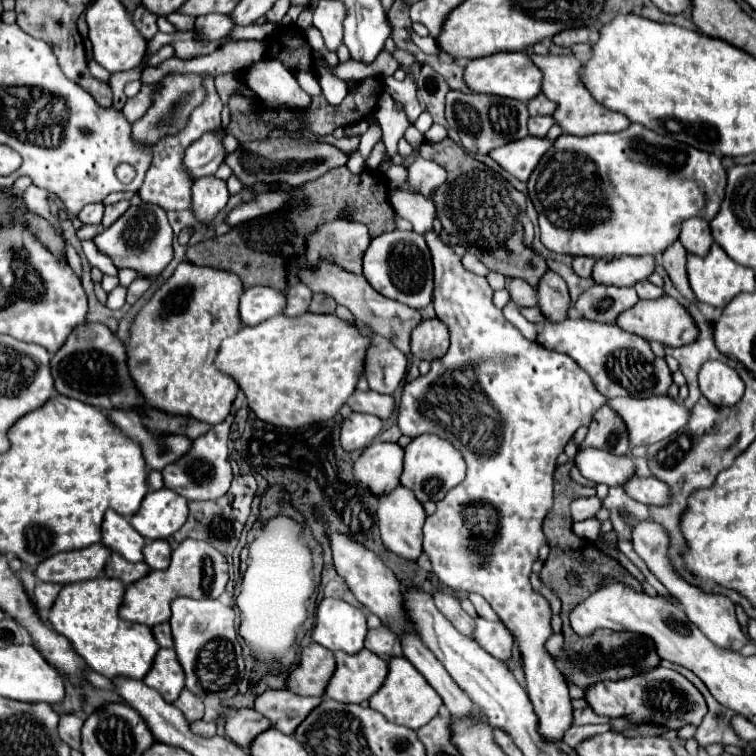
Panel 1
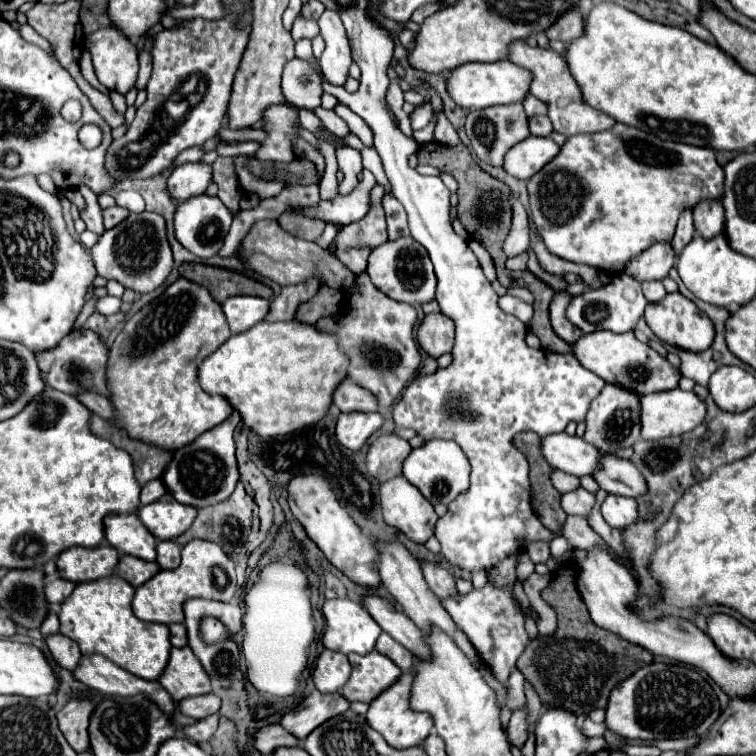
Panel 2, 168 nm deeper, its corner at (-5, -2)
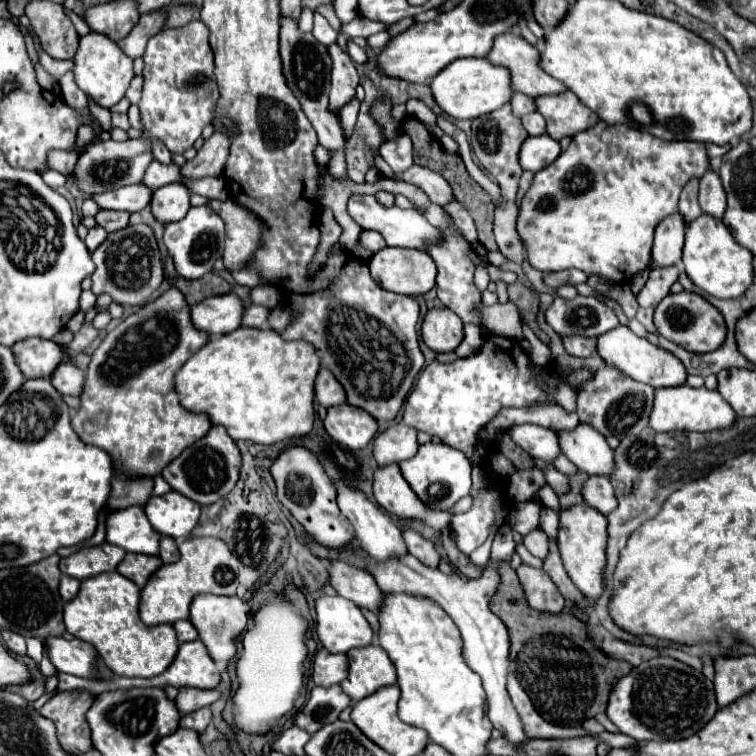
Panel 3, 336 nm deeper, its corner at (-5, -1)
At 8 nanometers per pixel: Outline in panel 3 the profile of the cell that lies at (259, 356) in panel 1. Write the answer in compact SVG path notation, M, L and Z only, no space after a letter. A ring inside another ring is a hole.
M238 327L232 333L210 339L196 355L192 355L176 373L174 391L186 411L208 415L210 423L226 427L234 441L244 439L272 445L288 437L310 433L314 421L314 379L318 369L320 361L312 345L300 341L286 343L272 329Z

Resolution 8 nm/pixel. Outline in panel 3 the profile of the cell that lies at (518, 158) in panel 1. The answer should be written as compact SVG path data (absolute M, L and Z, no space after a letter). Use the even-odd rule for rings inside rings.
M550 135L528 137L520 149L520 165L532 173L538 173L560 155L560 143Z

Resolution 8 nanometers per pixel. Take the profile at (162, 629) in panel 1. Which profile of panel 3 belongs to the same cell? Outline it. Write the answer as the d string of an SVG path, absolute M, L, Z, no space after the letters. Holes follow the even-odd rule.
M188 619L176 621L176 623L174 623L174 629L176 629L176 633L178 633L178 641L180 641L180 643L198 639L198 631L194 629L194 625L192 625Z

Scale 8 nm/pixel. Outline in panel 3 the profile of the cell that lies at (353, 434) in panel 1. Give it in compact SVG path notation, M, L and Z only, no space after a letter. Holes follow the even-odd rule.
M342 403L328 409L328 415L324 419L324 429L334 441L356 451L364 449L374 439L378 423L366 411Z

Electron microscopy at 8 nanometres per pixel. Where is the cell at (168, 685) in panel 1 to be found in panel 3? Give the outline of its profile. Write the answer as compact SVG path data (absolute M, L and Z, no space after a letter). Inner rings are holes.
M196 639L190 643L182 643L174 663L158 677L150 679L152 687L198 687L198 689L214 689L218 685L218 667L206 651L206 645Z

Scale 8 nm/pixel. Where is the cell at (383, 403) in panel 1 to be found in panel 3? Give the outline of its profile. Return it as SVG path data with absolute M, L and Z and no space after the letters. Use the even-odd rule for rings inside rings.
M320 367L318 375L316 375L314 397L324 407L332 407L332 405L344 403L344 389L338 385L334 375L328 369L324 369L324 367Z

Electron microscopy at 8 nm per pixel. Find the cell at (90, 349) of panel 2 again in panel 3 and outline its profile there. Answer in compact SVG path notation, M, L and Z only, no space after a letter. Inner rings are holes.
M40 337L22 339L14 343L10 349L26 379L50 377L58 363L68 361L64 349L50 339L40 339Z

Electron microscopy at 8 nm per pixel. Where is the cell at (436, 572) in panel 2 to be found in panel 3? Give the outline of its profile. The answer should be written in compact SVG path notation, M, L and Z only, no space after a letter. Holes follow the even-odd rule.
M404 529L404 531L402 531L402 539L404 539L404 543L406 543L410 555L414 555L416 559L420 559L424 565L430 565L430 567L436 567L436 565L438 565L438 561L440 561L438 551L436 551L434 545L432 545L428 539L424 539L420 533L416 533L416 531L412 531L412 529Z

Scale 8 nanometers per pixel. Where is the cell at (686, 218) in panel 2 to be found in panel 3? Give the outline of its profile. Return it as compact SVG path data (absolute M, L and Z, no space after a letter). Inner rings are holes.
M692 177L692 179L684 185L684 191L682 191L680 203L678 203L678 209L680 209L680 213L686 217L688 223L702 213L702 211L700 211L700 205L698 205L698 181L700 181L698 177Z

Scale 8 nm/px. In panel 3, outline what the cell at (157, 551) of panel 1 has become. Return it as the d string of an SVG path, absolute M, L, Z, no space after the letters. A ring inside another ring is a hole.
M162 537L160 541L160 557L164 563L172 563L180 557L180 551L178 551L178 545L172 537Z

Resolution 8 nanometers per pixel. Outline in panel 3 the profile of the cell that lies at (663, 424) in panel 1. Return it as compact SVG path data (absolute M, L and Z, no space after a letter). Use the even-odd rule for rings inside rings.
M688 385L680 387L664 387L656 389L654 395L654 409L650 415L650 427L654 431L716 431L716 429L728 429L736 421L736 411L722 399L718 391L710 391L706 387L694 389Z

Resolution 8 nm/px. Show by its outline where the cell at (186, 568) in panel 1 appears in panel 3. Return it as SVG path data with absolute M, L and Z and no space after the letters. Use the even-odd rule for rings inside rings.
M188 537L178 545L182 557L176 563L162 565L144 585L140 595L140 617L146 625L174 623L188 619L188 607L200 593L212 595L236 595L238 579L230 567L232 553L222 539L214 537Z

